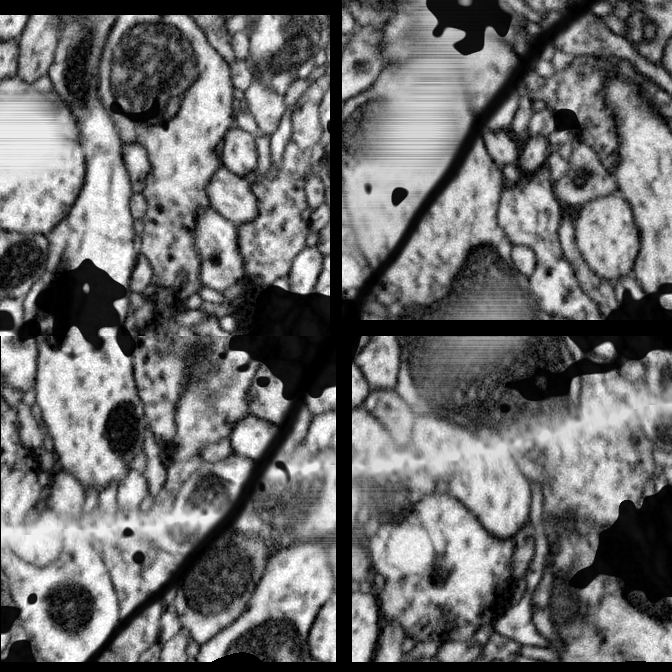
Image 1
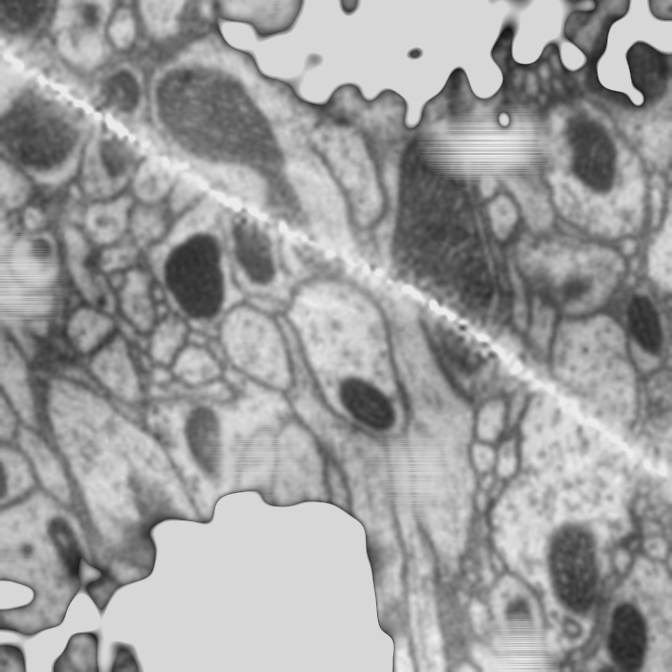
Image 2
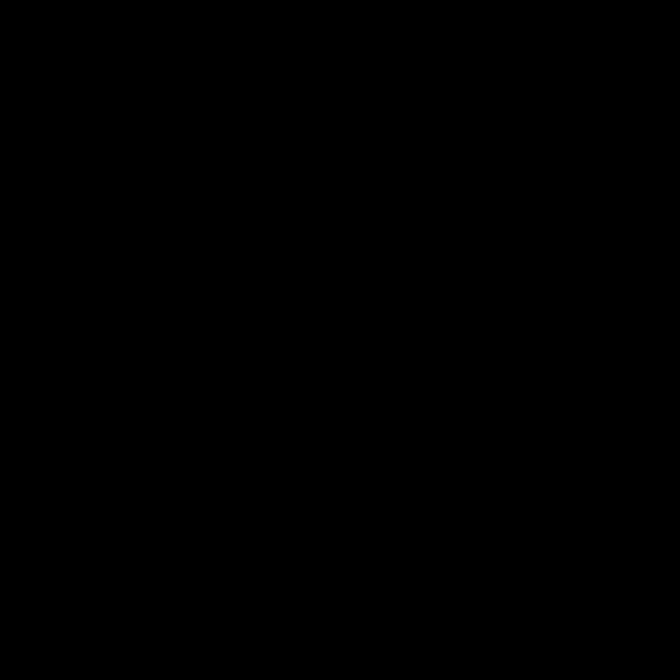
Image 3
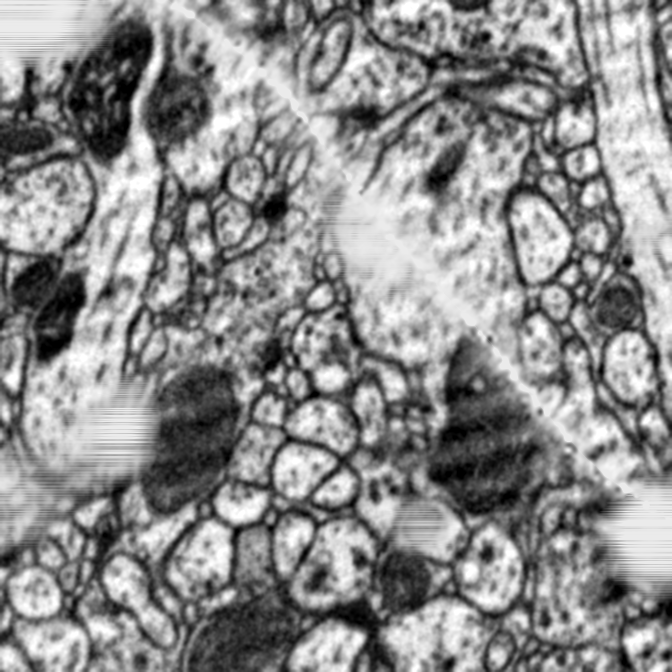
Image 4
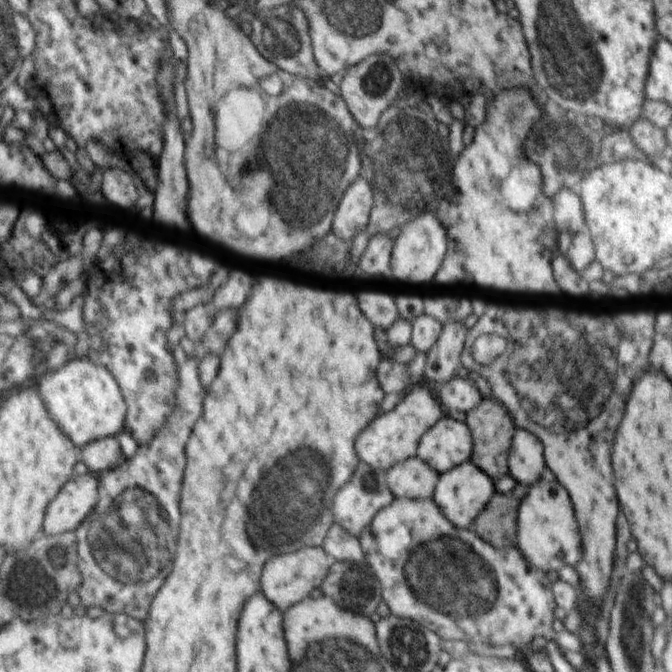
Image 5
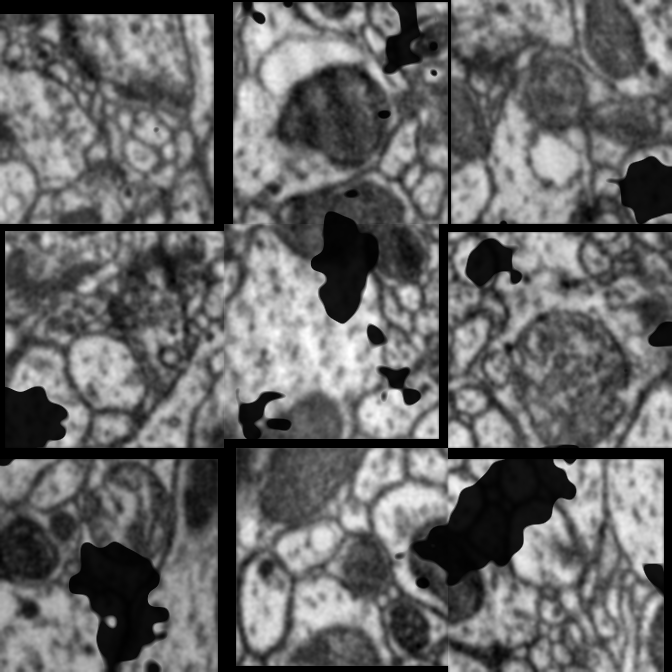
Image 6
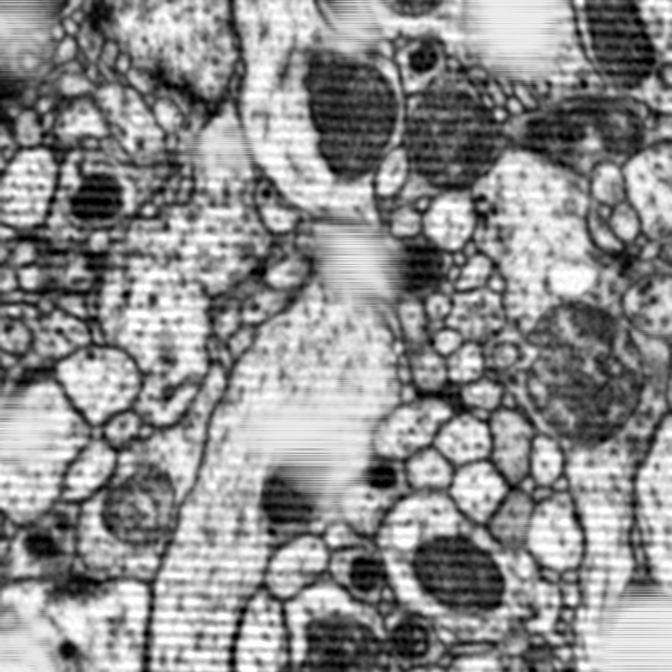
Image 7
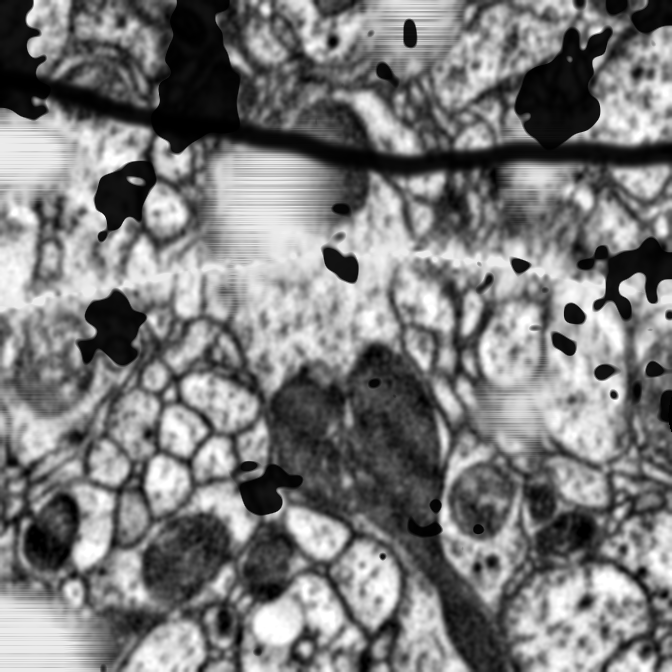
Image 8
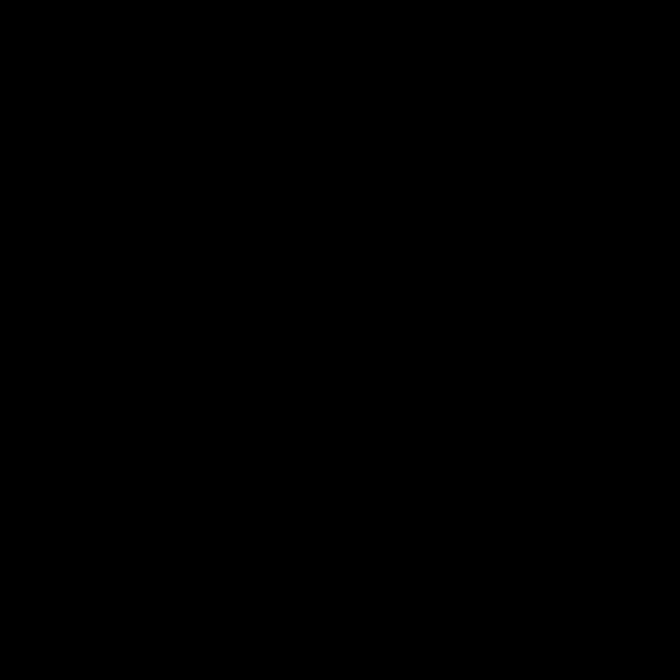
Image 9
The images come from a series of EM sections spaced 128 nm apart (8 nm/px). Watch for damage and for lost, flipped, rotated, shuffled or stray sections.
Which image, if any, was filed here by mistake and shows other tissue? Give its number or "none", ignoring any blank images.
2

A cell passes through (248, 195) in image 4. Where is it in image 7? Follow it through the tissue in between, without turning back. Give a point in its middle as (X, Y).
(450, 223)

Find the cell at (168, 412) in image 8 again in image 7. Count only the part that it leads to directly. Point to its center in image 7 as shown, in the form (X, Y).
(465, 440)

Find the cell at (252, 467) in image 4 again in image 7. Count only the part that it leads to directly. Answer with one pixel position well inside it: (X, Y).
(513, 434)

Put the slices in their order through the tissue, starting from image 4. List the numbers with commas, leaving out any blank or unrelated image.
4, 1, 8, 6, 5, 7

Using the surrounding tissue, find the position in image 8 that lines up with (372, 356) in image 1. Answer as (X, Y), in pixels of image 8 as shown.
(256, 429)

